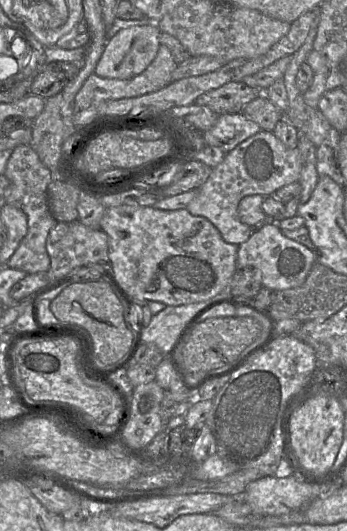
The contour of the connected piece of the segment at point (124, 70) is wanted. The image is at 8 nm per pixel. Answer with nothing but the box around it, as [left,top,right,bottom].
[95,23,161,79]

